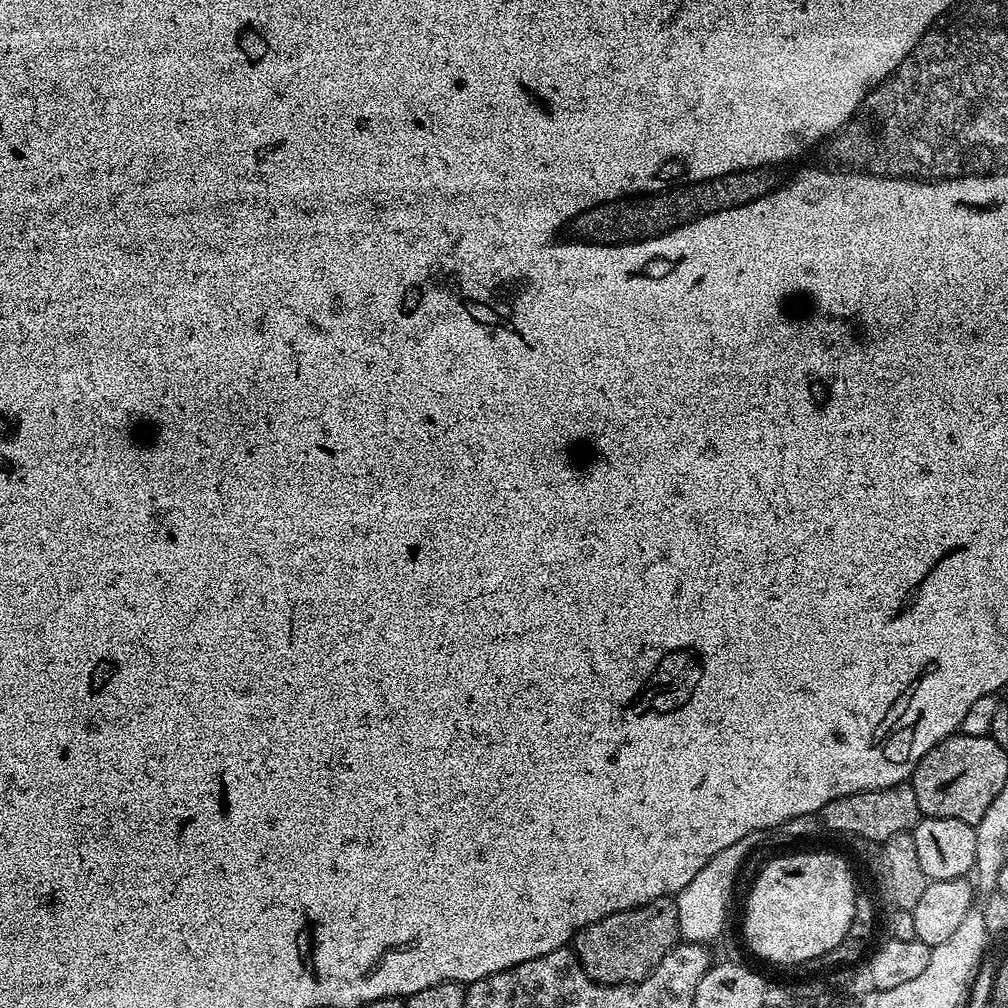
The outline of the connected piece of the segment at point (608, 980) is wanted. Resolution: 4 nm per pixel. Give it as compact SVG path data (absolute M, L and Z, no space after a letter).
M660 896L586 926L574 937L574 951L586 974L597 984L634 984L645 980L680 939L675 899Z

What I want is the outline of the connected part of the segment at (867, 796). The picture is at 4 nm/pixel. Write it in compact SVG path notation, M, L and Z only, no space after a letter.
M908 782L834 798L834 802L827 804L822 813L824 824L830 831L861 836L864 840L876 840L872 842L883 842L894 838L894 834L911 832L921 818L918 798L914 798L914 790Z

